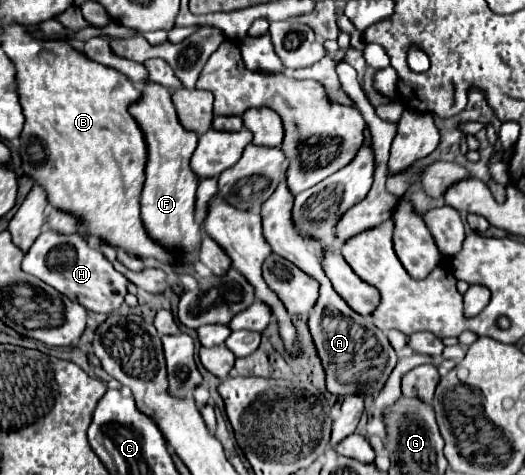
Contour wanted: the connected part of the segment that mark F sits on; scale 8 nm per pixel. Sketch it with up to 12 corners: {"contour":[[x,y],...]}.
{"contour":[[147,81],[131,115],[147,141],[141,221],[195,275],[199,177],[171,89]]}

